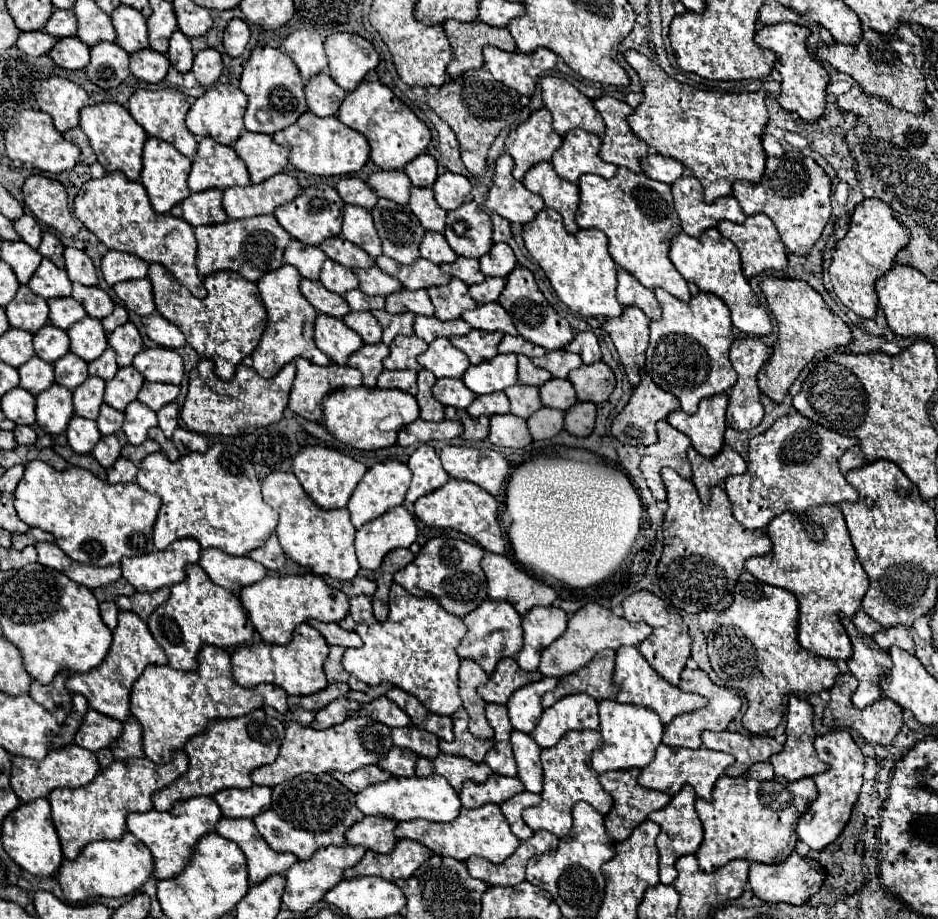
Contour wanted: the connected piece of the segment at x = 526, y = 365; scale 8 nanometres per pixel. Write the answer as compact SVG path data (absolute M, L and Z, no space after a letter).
M517 355L517 357L519 357L519 381L523 385L541 387L543 383L547 383L551 379L549 371L541 369L541 367L535 367L529 357L525 357L525 355Z

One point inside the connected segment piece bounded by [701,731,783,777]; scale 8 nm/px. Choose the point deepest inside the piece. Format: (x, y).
(747, 750)

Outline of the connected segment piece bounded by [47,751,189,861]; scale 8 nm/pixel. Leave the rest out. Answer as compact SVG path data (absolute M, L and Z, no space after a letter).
M175 753L175 761L165 765L155 765L147 757L115 761L111 767L101 769L101 773L81 789L55 789L47 799L51 803L51 817L63 847L65 859L73 861L83 851L85 845L93 841L117 841L125 835L125 819L131 813L145 813L153 809L151 795L171 785L189 769L187 753Z

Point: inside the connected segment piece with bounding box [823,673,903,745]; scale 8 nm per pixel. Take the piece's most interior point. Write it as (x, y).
(879, 723)

